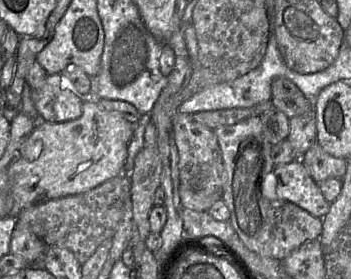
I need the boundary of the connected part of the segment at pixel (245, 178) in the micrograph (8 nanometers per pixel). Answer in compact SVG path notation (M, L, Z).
M251 116L233 125L220 126L213 131L221 149L226 175L226 182L222 188L222 200L230 211L230 223L245 246L258 255L282 261L304 243L319 240L323 231L321 218L314 217L292 202L269 200L262 195L263 183L275 166L271 157L273 145L264 135L260 116Z

